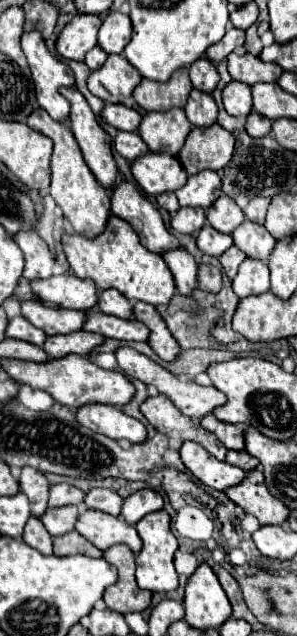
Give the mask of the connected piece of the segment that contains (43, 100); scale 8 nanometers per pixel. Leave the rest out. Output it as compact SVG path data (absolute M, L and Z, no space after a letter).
M39 32L23 34L21 48L27 56L27 64L31 68L31 78L35 84L37 102L55 122L69 120L69 102L59 94L59 88L73 88L75 76L71 76L71 68L67 64L53 58L45 46L45 40Z

